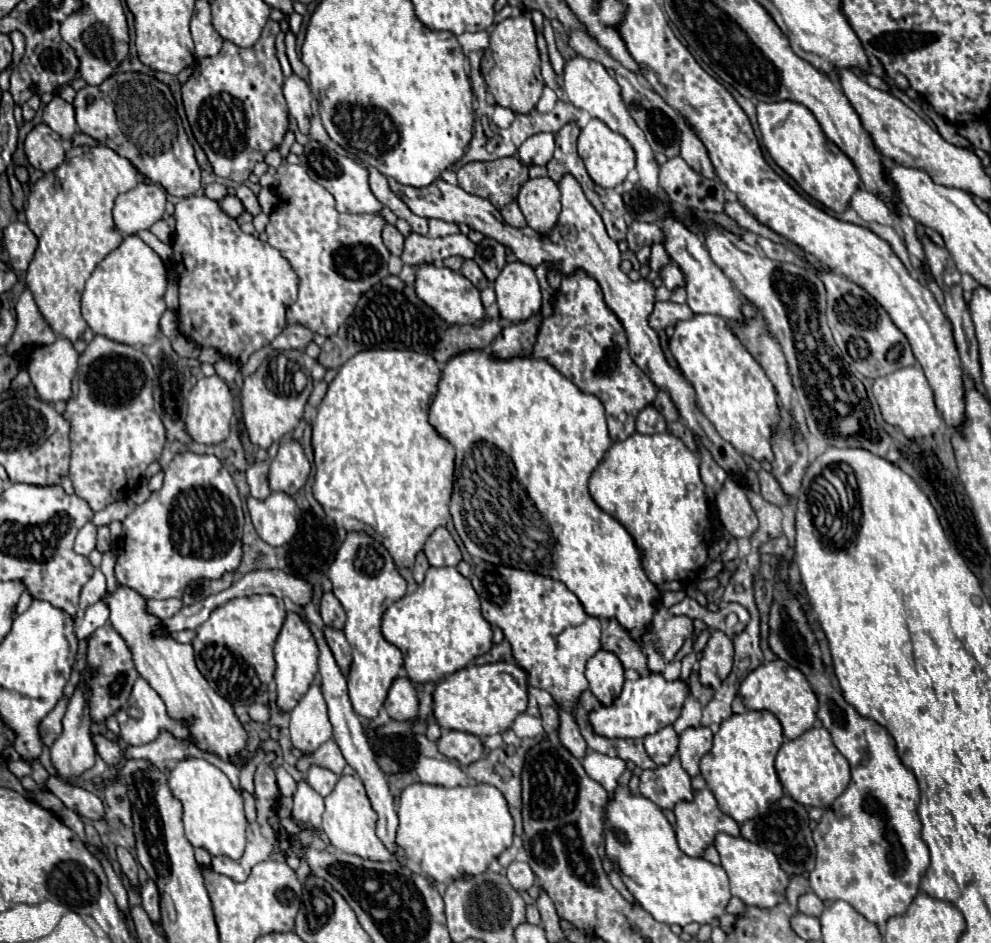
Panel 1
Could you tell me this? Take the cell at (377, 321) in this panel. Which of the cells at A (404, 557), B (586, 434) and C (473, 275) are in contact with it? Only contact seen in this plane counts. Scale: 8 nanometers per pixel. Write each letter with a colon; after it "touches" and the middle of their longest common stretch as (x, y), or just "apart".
A: touches (395, 349)
B: touches (462, 353)
C: apart

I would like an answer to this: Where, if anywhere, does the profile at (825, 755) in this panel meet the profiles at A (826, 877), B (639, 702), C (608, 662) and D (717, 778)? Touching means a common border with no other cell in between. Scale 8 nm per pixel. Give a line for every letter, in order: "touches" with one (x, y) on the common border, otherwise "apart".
A: touches (843, 757)
B: apart
C: apart
D: touches (775, 768)

